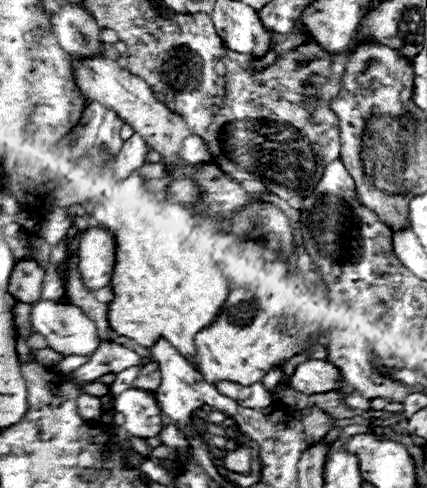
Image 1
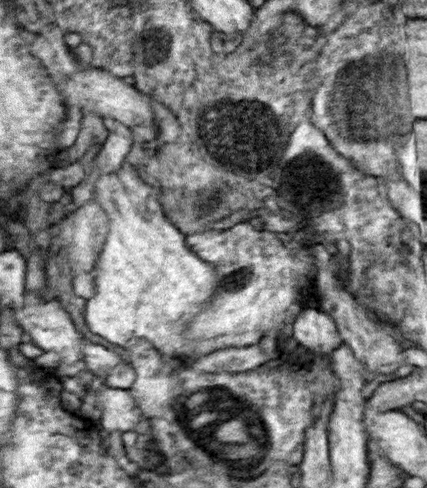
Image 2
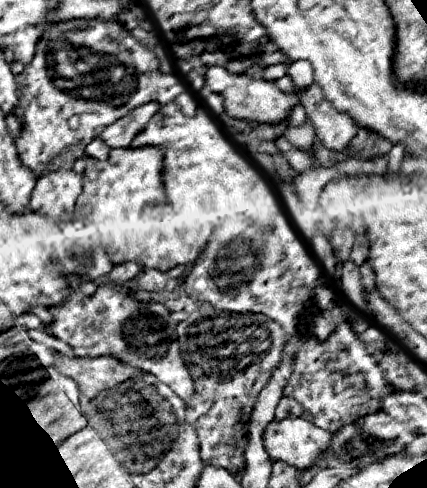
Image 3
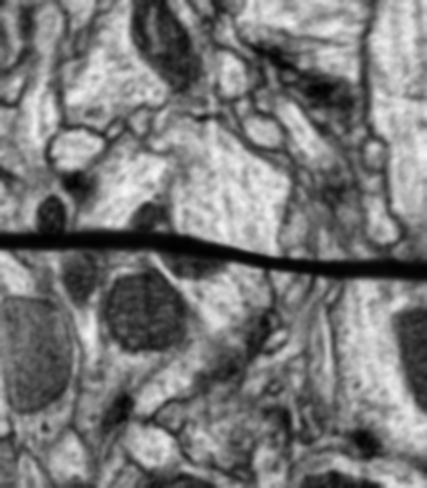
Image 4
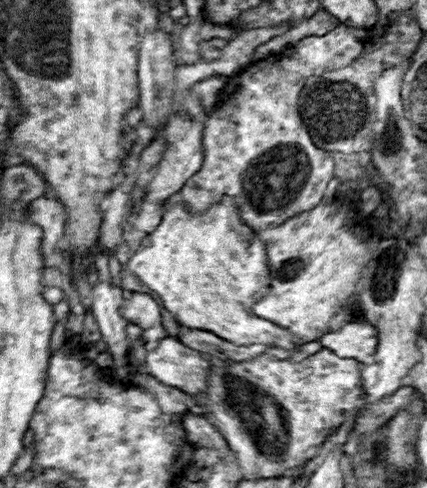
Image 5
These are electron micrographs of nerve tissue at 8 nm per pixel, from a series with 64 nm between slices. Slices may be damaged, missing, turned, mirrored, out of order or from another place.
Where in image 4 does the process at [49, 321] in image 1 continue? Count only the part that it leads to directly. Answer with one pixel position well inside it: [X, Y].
[304, 142]

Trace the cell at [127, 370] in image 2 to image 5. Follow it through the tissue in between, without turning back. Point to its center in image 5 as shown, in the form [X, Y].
[152, 338]

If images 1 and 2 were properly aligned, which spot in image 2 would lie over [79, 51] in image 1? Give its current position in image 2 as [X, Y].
[49, 58]

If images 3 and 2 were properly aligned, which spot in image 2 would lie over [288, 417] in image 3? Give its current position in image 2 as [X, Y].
[224, 37]

